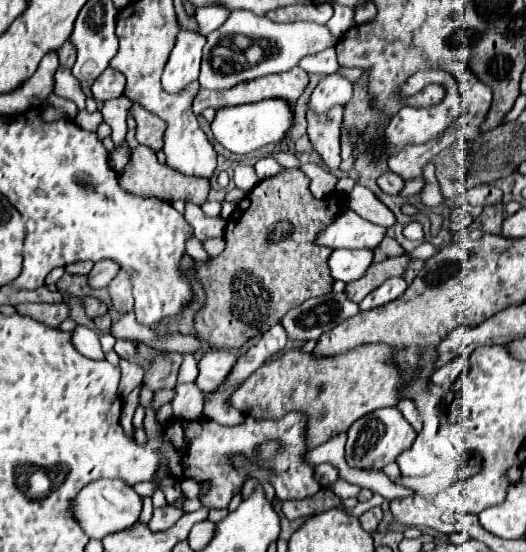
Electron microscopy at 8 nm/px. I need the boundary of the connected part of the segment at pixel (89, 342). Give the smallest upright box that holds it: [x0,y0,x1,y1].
[71,326,105,360]

